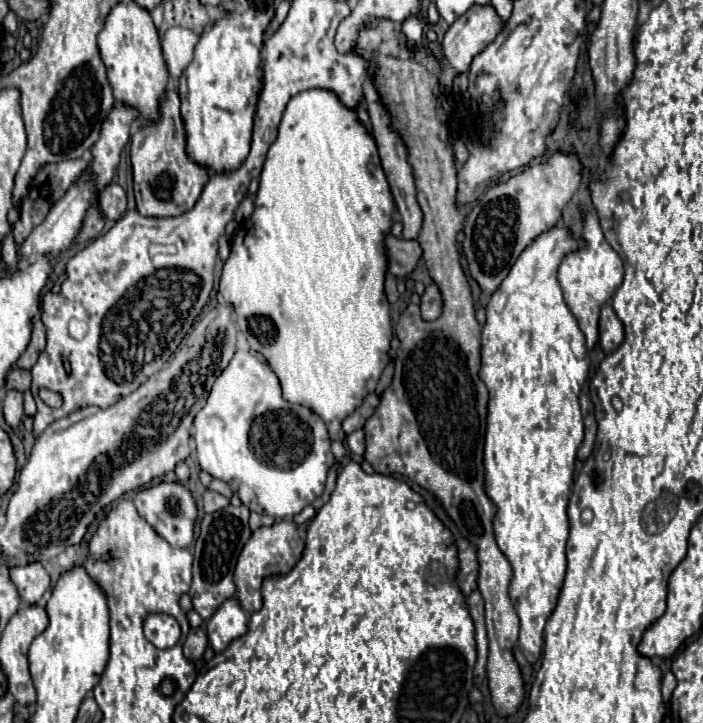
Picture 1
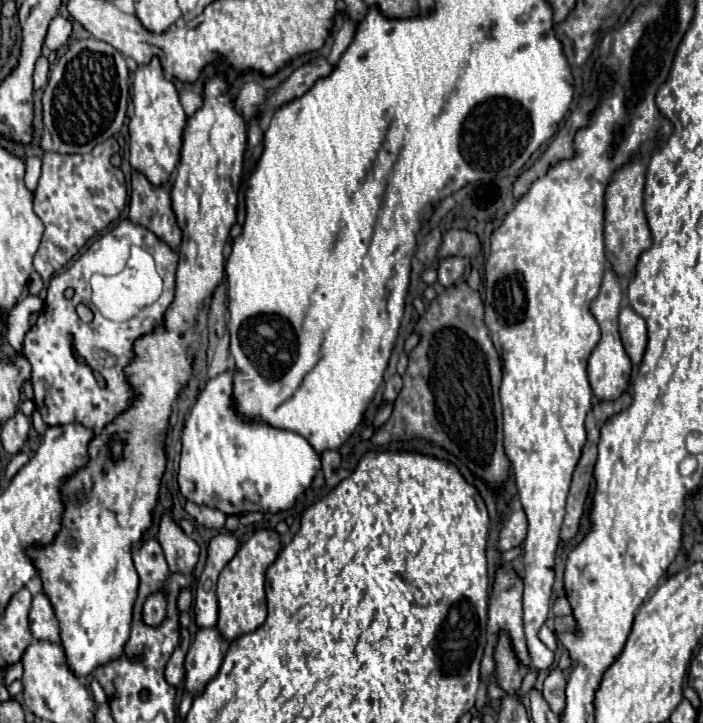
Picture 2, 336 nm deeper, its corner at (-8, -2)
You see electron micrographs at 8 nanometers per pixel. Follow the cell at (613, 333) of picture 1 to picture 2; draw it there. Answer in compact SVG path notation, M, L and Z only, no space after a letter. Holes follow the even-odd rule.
M624 306L620 310L620 336L624 350L632 364L640 364L644 348L646 348L646 322L642 316L638 316L630 306Z

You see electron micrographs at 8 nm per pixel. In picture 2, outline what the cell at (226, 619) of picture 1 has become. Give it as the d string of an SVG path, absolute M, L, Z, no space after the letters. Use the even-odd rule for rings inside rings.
M200 628L186 654L186 688L198 694L220 670L224 640L218 628Z

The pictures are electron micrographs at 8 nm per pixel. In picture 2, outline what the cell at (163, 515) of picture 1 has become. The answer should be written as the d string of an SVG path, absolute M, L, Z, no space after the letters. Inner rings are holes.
M162 514L162 518L160 518L158 542L162 546L172 574L180 572L180 570L194 570L194 566L198 562L200 546L192 538L188 538L182 532L182 528L168 514Z

